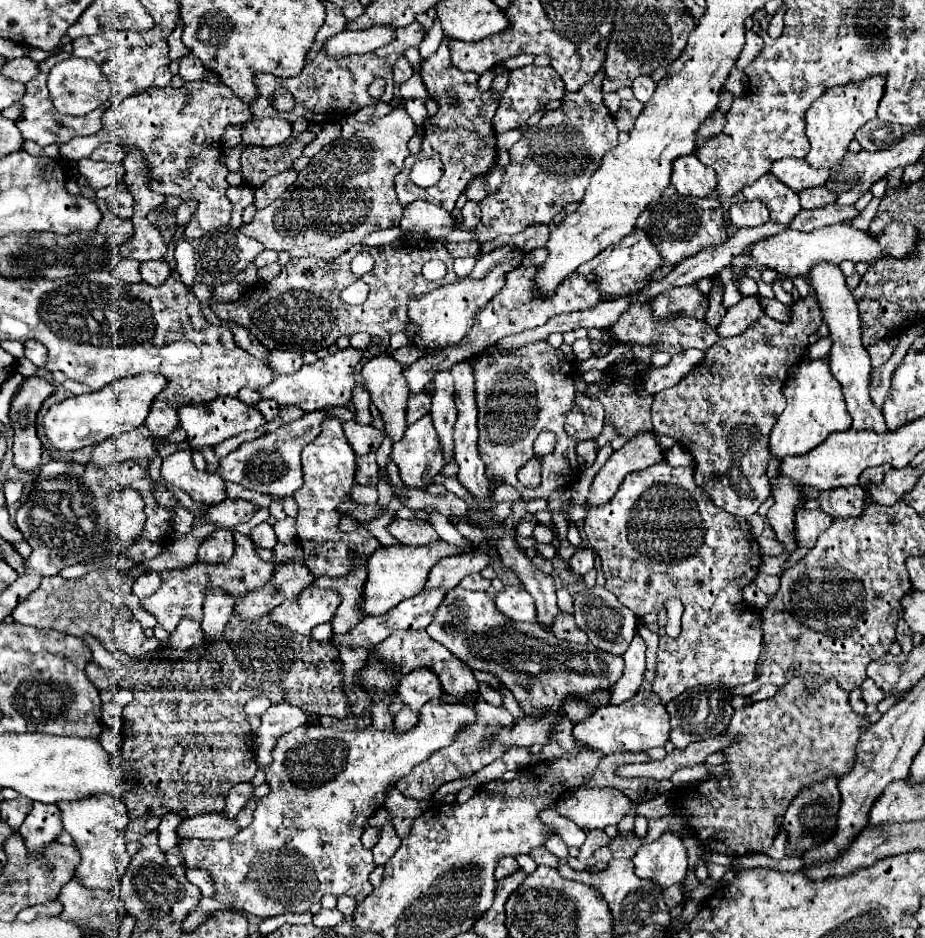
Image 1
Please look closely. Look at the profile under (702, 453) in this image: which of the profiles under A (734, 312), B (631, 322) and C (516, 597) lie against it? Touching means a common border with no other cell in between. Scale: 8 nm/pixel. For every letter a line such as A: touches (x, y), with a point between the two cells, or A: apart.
A: touches (741, 331)
B: touches (712, 346)
C: apart

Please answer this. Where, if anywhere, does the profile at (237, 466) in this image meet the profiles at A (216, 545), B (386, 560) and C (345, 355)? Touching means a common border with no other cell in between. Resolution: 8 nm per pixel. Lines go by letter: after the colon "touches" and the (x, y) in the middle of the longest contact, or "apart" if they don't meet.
A: apart
B: apart
C: touches (325, 408)

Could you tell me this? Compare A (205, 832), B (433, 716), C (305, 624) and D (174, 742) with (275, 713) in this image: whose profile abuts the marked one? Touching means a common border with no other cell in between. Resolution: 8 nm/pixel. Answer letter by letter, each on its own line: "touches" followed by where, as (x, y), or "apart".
A: apart
B: touches (276, 743)
C: apart
D: touches (291, 704)

